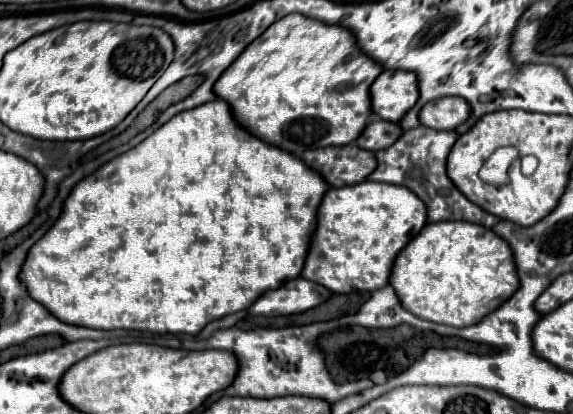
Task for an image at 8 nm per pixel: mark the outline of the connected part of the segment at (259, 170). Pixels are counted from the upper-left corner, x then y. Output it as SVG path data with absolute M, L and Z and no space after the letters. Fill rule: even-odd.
M216 98L212 102L176 114L170 122L160 126L152 136L148 136L136 148L116 156L108 164L100 166L94 174L78 182L78 186L74 186L72 194L64 204L60 220L46 232L42 240L38 240L38 244L30 248L28 258L24 262L26 266L20 272L20 280L26 284L28 294L36 302L44 304L54 316L58 316L66 324L88 326L98 330L124 328L124 330L150 330L162 334L164 332L198 334L208 322L246 310L264 292L274 290L286 284L288 280L300 276L308 256L312 234L316 230L318 208L328 188L330 186L326 186L326 182L322 182L322 178L318 178L314 170L306 170L306 166L298 162L298 156L264 142L246 128L242 128L236 122L230 104L224 102L222 98Z

